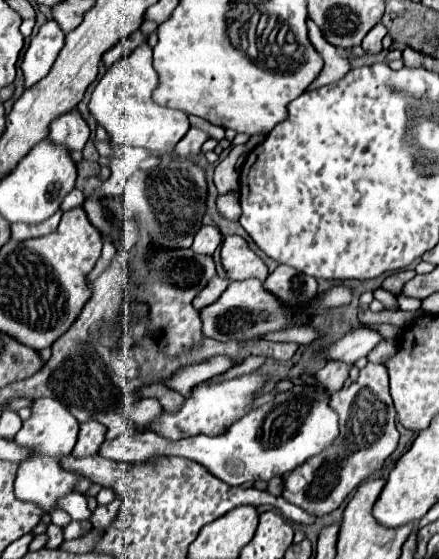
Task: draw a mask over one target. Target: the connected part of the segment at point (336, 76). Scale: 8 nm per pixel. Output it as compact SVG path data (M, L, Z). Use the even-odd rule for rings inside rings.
M307 20L307 26L309 26L309 40L311 40L311 44L315 46L315 50L319 52L319 56L321 56L323 62L325 62L319 78L315 78L317 82L307 88L307 90L317 90L317 88L321 88L321 86L325 86L325 84L331 84L331 82L341 80L341 78L349 72L351 66L349 66L349 62L337 52L335 46L331 46L331 44L325 42L325 38L323 38L321 30L315 26L315 22Z

